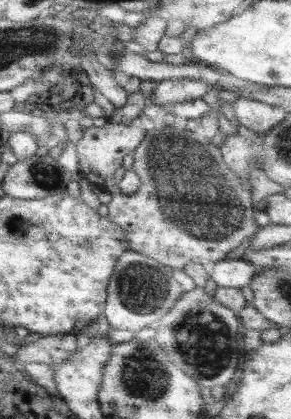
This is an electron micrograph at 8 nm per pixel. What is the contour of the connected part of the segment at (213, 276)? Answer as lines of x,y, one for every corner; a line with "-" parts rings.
221,259
207,267
209,280
215,282
221,288
238,288
248,286
251,277
255,274
255,268
239,259

